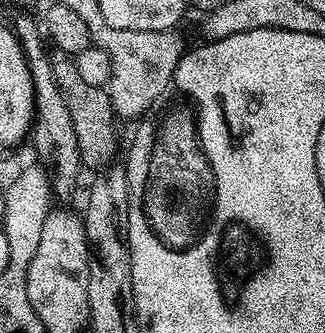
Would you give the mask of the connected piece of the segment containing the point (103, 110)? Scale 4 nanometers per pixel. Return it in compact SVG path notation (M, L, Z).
M54 52L51 57L51 71L55 75L55 83L59 83L59 91L63 95L63 103L67 103L67 115L71 115L71 127L75 127L75 143L79 147L82 166L87 170L100 171L112 164L117 153L117 129L113 126L115 114L113 104L109 102L109 94L100 85L87 83L79 76L76 60L68 53Z

